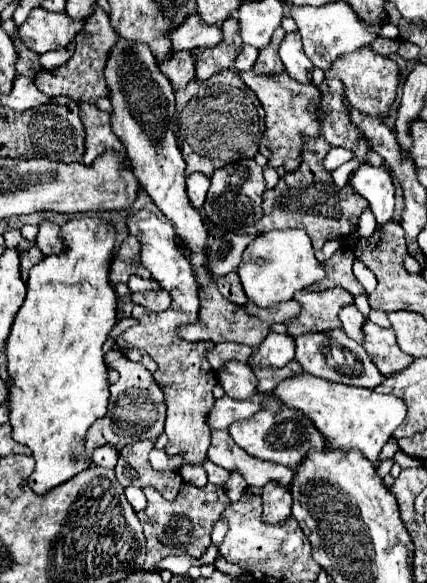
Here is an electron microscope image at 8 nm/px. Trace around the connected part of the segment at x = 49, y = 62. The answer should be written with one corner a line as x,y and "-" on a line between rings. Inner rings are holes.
75,42
71,44
71,48
69,48
67,52
59,50
59,52
47,52
47,54
43,54
43,56
41,56
41,60
43,60
43,66
45,66
47,70
59,68
59,66
61,66
61,64
65,64
65,62
67,62
67,58
73,54
73,48
75,48

